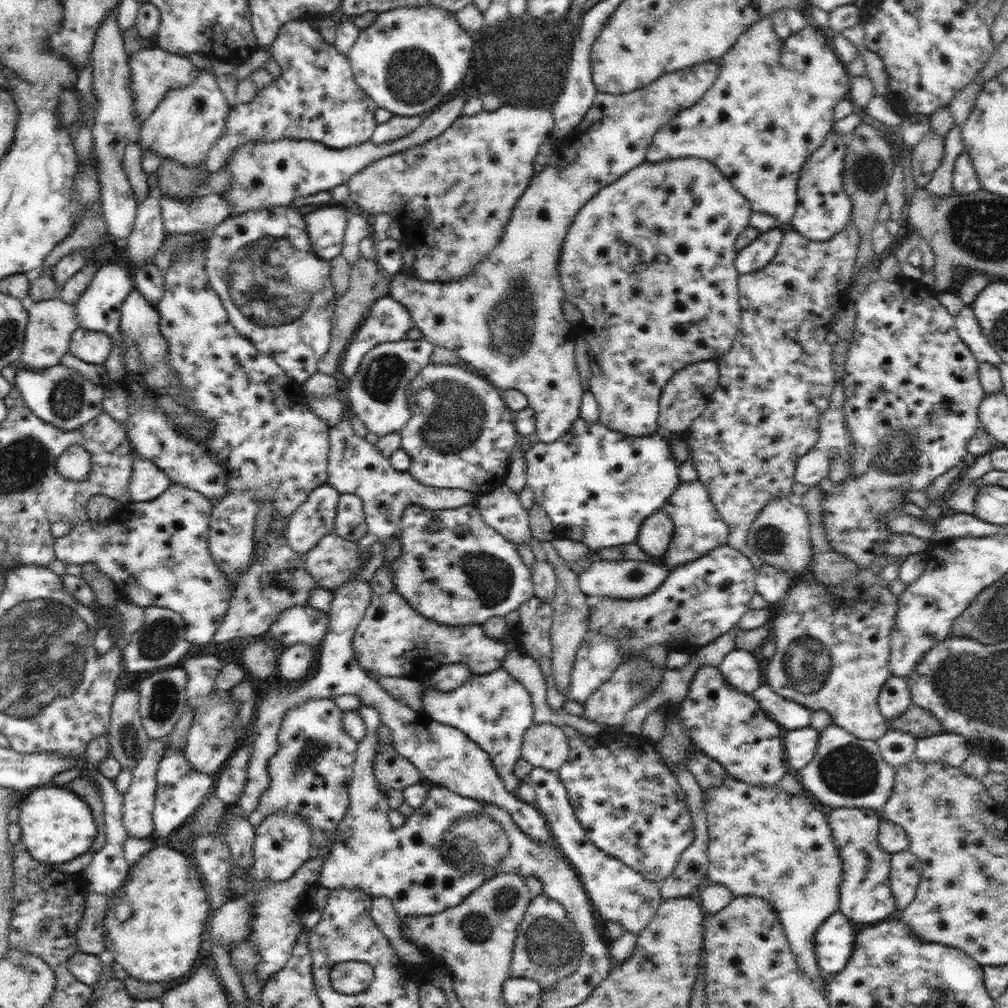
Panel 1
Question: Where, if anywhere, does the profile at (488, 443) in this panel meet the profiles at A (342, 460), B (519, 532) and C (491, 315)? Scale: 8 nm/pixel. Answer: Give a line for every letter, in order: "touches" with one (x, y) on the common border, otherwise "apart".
A: touches (439, 487)
B: touches (492, 490)
C: touches (492, 383)

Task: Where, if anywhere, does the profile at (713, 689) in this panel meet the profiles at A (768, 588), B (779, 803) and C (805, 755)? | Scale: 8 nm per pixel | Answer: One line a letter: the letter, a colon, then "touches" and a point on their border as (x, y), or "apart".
A: apart
B: touches (752, 783)
C: touches (784, 745)

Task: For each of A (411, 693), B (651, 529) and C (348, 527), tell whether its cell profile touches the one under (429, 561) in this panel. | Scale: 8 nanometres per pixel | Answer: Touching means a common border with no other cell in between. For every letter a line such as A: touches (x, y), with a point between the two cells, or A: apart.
A: apart
B: apart
C: apart

